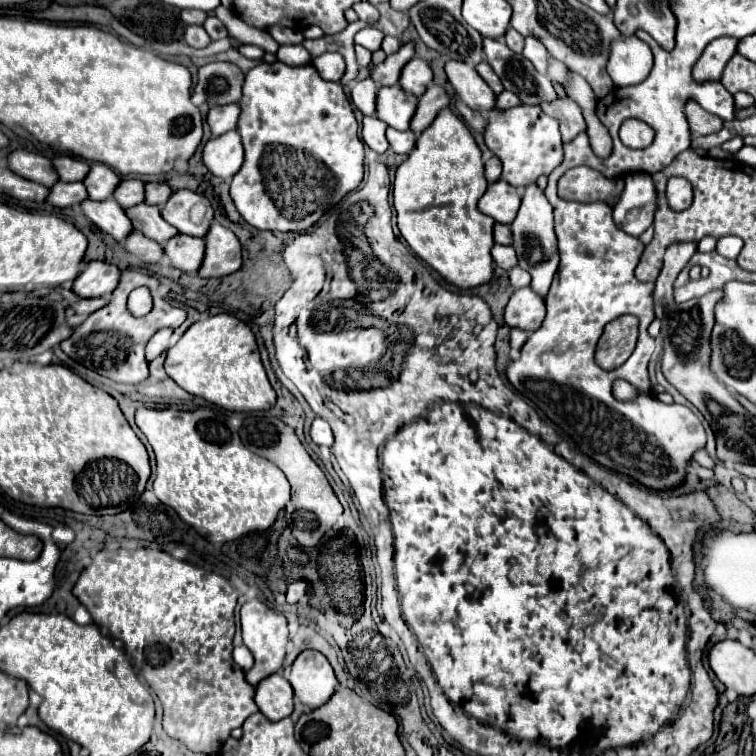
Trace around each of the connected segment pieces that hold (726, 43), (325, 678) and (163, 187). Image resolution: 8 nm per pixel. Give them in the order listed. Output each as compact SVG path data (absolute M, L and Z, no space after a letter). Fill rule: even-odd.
M720 37L714 39L698 59L698 63L692 69L692 77L696 83L706 83L706 81L720 81L722 71L726 63L732 59L736 53L738 39L734 37Z
M302 651L292 663L290 685L302 705L316 709L336 691L336 675L320 651Z
M146 183L146 203L162 207L170 195L172 189L166 183Z

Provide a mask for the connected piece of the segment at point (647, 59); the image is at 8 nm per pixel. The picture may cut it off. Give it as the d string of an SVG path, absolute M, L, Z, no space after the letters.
M620 35L610 43L608 75L612 77L614 85L628 87L642 83L652 65L654 57L648 43L644 43L636 35Z

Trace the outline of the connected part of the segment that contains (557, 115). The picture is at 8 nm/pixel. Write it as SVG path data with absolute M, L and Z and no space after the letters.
M556 97L552 103L540 103L540 107L546 111L546 115L554 117L560 123L562 141L570 141L574 135L586 129L582 109L570 97Z

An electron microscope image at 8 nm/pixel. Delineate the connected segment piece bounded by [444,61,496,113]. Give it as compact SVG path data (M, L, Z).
M448 61L444 69L454 91L470 109L486 113L494 107L496 95L486 85L486 81L476 73L474 67L458 61Z

